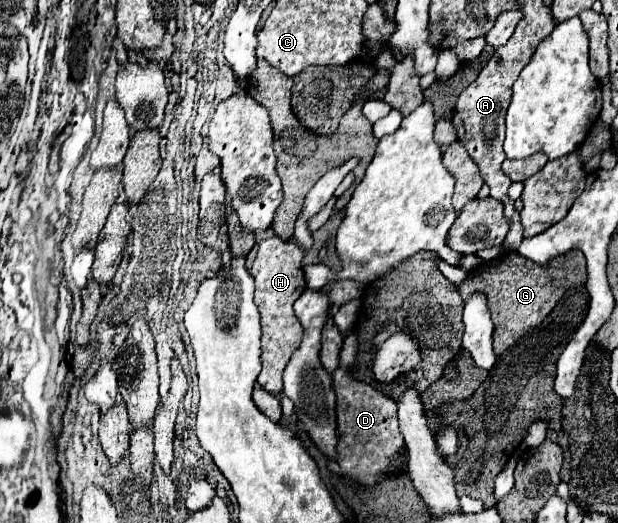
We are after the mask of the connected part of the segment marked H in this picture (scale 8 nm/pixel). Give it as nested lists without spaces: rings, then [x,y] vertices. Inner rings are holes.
[[[271,235],[259,243],[259,251],[251,269],[255,279],[255,305],[259,307],[261,315],[261,363],[263,369],[259,373],[259,383],[269,393],[277,395],[283,389],[281,375],[285,365],[291,359],[291,353],[303,341],[303,327],[293,313],[293,301],[305,291],[305,277],[303,277],[303,251],[295,241],[283,241],[277,235]]]

